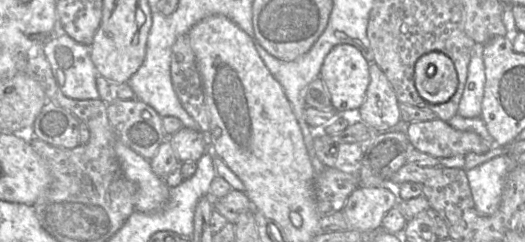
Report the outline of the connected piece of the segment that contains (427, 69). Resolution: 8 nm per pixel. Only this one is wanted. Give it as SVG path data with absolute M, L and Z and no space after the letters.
M432 51L417 60L414 82L421 98L431 104L441 104L454 95L458 76L452 60L447 55Z

